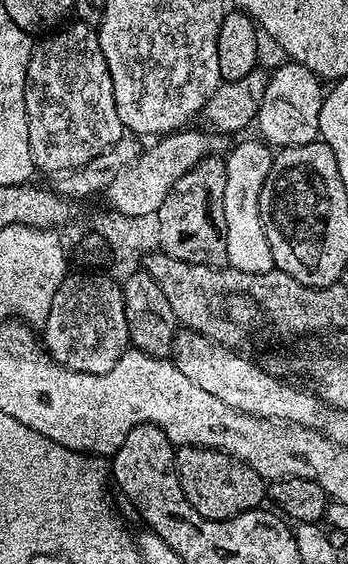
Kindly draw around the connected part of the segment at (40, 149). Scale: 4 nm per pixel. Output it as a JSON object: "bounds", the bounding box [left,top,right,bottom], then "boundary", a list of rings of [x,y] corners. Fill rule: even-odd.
{"bounds":[25,21,124,175],"boundary":[[[79,21],[45,36],[35,44],[29,59],[26,76],[25,105],[28,115],[28,147],[32,151],[35,170],[51,175],[66,173],[69,169],[84,167],[100,151],[124,136],[120,115],[116,115],[115,91],[108,71],[107,60],[100,48],[97,30]]]}

